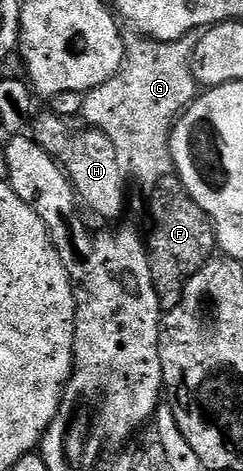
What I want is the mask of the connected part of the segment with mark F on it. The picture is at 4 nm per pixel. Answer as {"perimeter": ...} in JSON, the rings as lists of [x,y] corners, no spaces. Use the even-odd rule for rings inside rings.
{"perimeter":[[[177,174],[164,177],[164,181],[157,183],[149,195],[150,219],[154,222],[154,232],[148,235],[152,285],[163,312],[167,312],[180,305],[188,281],[196,277],[199,269],[215,254],[214,224],[204,209],[192,201]]]}

